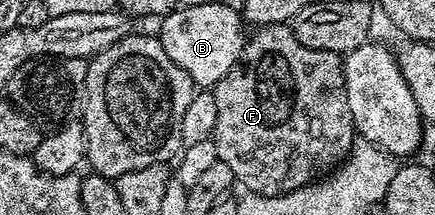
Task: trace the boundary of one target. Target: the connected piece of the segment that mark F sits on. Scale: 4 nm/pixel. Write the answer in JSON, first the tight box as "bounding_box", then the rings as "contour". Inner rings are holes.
{"bounding_box":[211,23,357,197],"contour":[[[272,23],[269,27],[261,27],[253,30],[253,32],[253,35],[251,32],[247,36],[242,53],[230,69],[230,73],[226,73],[226,77],[222,77],[222,81],[218,81],[215,85],[214,101],[218,101],[218,125],[214,125],[214,133],[211,138],[216,142],[217,160],[230,165],[233,180],[239,186],[241,183],[245,192],[254,195],[278,195],[282,197],[288,191],[297,191],[298,188],[319,180],[325,173],[339,167],[348,158],[348,152],[352,149],[357,133],[350,117],[350,101],[346,101],[346,77],[344,76],[344,60],[341,56],[302,45],[302,41],[298,41],[298,37],[294,37],[288,23]]]}

